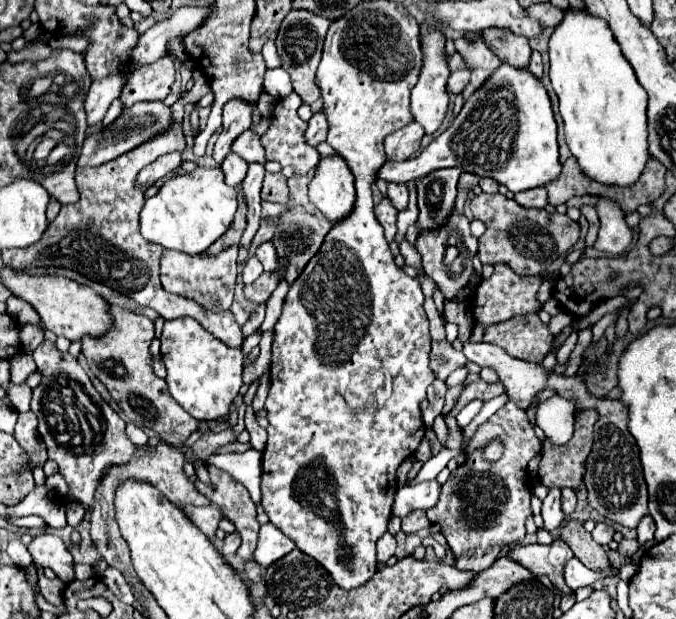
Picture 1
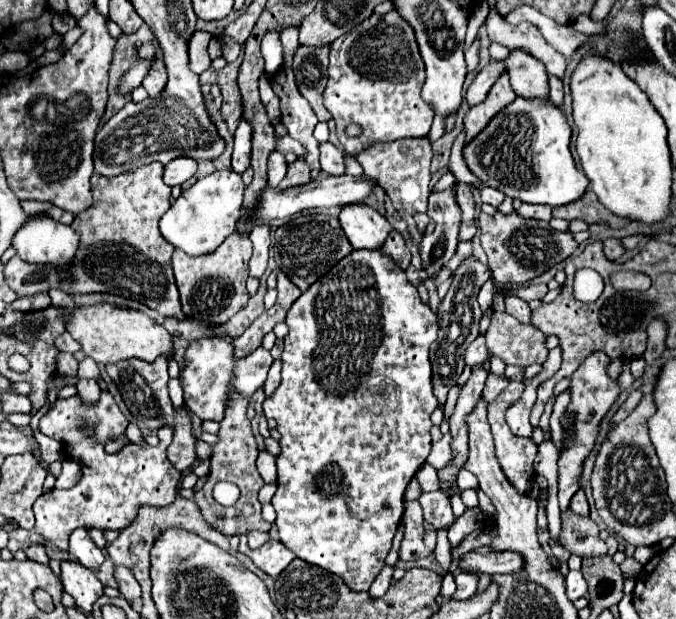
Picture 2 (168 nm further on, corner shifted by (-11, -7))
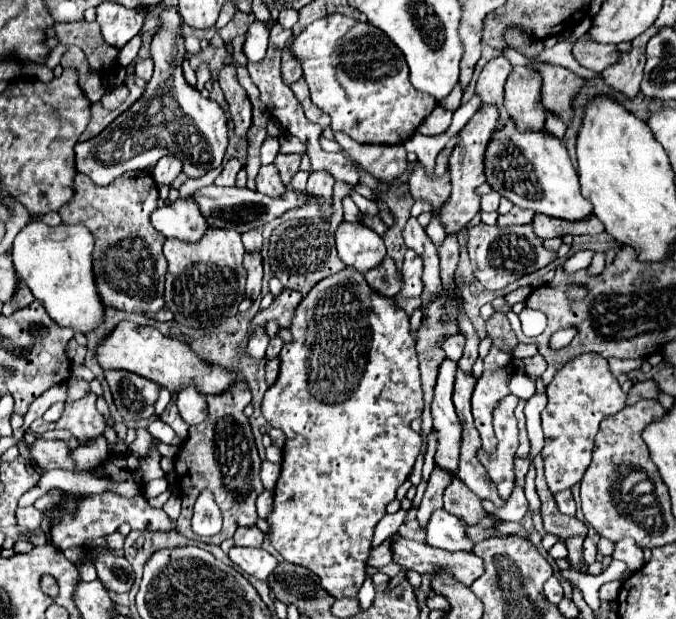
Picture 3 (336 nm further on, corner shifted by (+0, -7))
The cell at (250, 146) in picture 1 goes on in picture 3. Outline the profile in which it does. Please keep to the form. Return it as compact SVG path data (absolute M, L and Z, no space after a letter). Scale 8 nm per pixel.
M263 165L259 169L259 175L257 175L257 191L263 193L263 195L269 195L269 197L285 195L287 187L281 183L275 165Z

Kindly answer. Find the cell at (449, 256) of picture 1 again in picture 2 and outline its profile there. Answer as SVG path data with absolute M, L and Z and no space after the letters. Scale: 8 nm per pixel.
M470 255L468 259L464 259L458 269L452 275L452 285L446 293L446 297L442 299L440 307L438 307L438 317L440 317L440 331L438 331L438 339L432 345L430 351L430 359L432 359L432 381L434 381L434 393L438 397L440 407L444 407L446 395L450 391L452 385L456 385L456 379L460 377L462 369L464 369L464 347L468 347L468 343L472 343L472 339L478 337L478 323L480 323L480 307L478 307L478 291L484 285L484 281L490 279L490 271L486 265L482 265L482 261L476 255Z

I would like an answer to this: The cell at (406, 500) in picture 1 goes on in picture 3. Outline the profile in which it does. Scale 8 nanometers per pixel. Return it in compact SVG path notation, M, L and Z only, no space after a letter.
M439 509L431 515L427 525L427 543L445 551L467 551L473 553L473 543L467 537L467 527L445 509Z

